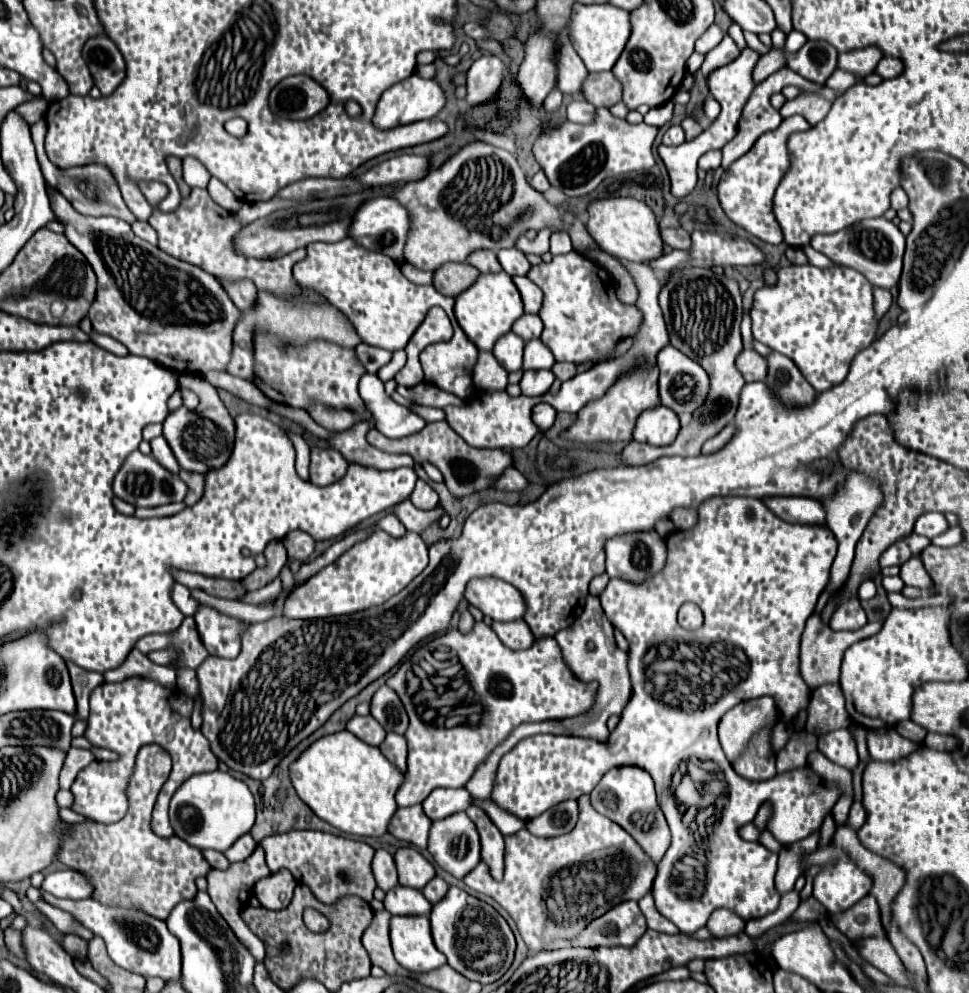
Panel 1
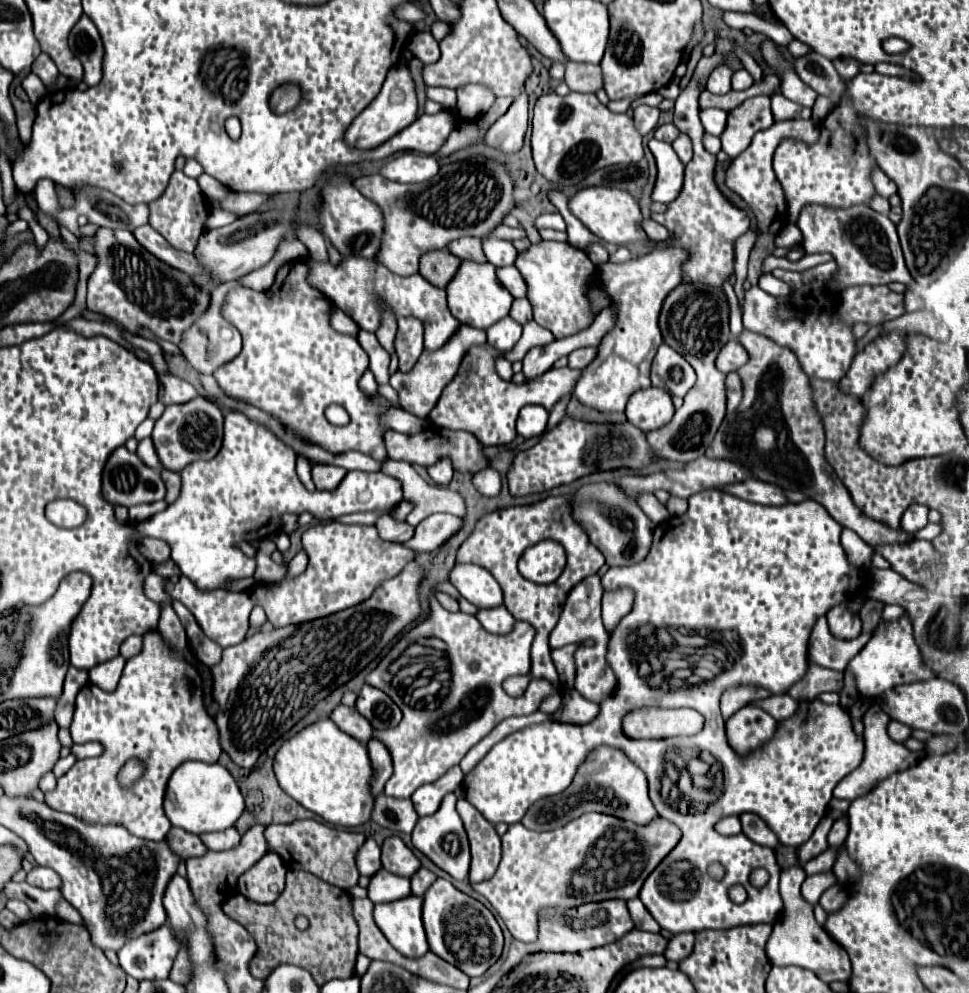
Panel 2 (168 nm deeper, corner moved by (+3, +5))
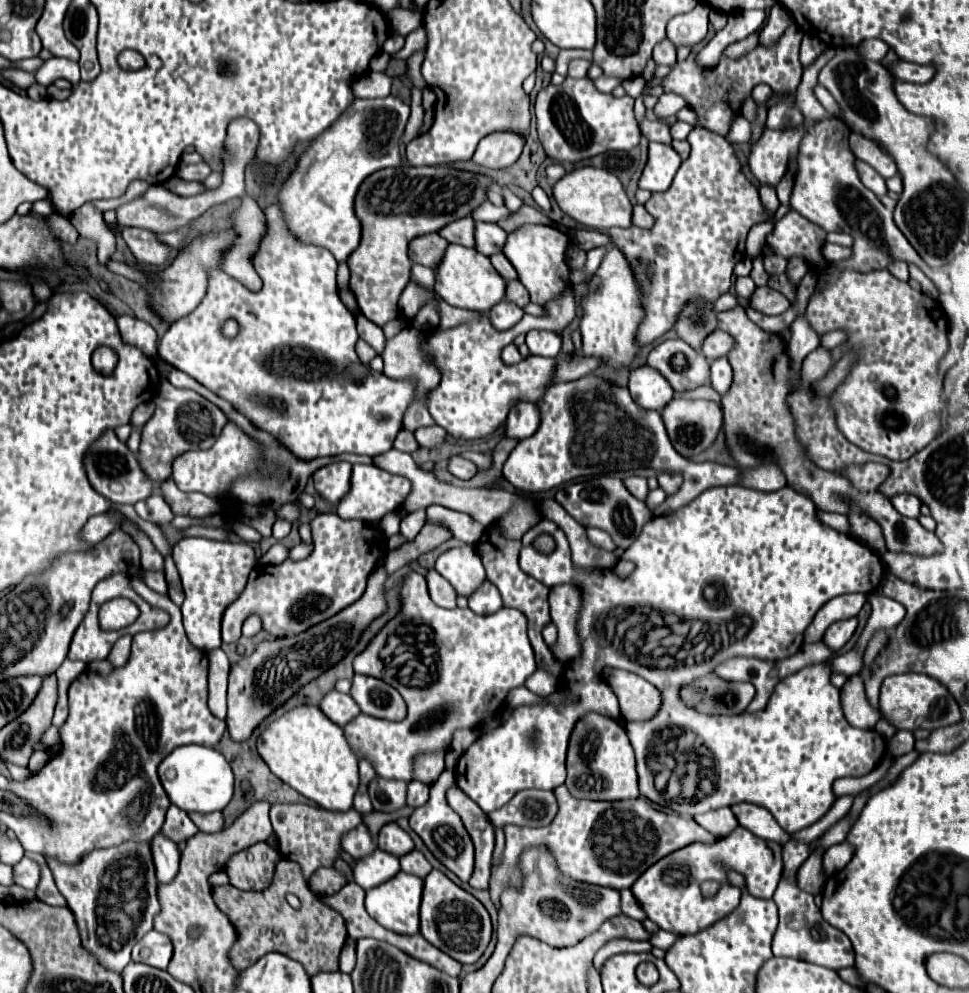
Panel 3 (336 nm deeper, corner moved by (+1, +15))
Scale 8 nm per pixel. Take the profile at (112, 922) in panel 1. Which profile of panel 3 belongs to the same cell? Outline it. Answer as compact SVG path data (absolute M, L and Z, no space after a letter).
M149 931L135 947L133 947L133 961L147 963L157 969L167 969L173 955L173 945L169 937L157 931Z

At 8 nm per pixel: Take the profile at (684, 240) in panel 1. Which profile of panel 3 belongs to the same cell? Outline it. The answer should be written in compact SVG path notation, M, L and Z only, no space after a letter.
M633 205L631 219L633 219L633 225L637 225L637 227L651 227L653 225L653 217L645 211L643 205Z

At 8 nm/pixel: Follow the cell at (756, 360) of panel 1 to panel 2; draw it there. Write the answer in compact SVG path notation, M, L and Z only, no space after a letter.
M731 339L731 341L723 347L723 351L719 353L717 367L719 367L719 371L723 371L723 373L731 373L731 371L737 371L739 367L743 367L747 361L749 361L749 355L747 355L745 347L743 347L737 339Z

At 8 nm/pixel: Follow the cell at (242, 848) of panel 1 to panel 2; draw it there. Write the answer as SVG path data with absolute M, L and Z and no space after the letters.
M235 827L227 829L227 831L221 831L221 833L211 833L211 835L201 835L203 843L211 849L211 851L227 851L227 849L233 849L239 845L241 841L241 835Z

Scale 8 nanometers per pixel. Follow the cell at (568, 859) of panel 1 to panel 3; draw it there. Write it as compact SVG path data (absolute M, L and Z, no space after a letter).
M567 787L555 789L559 811L547 827L505 827L505 851L501 865L491 875L491 899L499 901L505 885L521 885L521 871L517 867L519 855L525 847L545 845L557 859L561 873L575 881L603 885L611 889L631 887L641 873L665 855L679 851L691 843L715 843L717 839L697 825L691 817L665 813L655 809L645 797L623 801L587 801L569 795Z

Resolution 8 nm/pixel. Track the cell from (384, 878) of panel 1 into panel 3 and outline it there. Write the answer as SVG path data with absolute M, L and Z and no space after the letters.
M363 825L351 829L349 833L345 833L341 837L341 847L343 851L347 851L353 859L363 859L365 855L369 855L377 845L371 841L369 831L365 831Z

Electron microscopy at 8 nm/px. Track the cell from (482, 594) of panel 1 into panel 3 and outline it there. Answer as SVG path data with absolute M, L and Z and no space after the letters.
M471 545L455 547L439 555L435 569L441 577L445 577L457 595L471 595L483 581L485 569L479 553Z

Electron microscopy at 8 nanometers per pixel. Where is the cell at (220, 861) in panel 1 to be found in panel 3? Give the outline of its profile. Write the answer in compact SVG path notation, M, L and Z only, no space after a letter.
M171 805L167 809L167 817L165 817L165 825L163 825L163 835L169 837L175 843L187 841L189 837L193 837L199 829L193 825L193 821L189 819L189 815L183 809L177 809L177 805Z

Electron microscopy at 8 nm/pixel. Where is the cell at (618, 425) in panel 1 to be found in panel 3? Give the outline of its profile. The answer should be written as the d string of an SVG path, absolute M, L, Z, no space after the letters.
M611 247L605 253L605 265L601 261L587 289L589 289L589 297L581 299L583 317L579 321L579 331L583 337L583 355L603 357L605 363L611 367L631 365L641 349L635 343L635 333L643 309L641 309L641 293L637 291L637 283L633 281L629 263L625 261L619 249Z

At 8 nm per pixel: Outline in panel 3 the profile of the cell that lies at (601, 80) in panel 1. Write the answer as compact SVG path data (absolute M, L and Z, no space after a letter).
M571 59L571 61L569 61L569 77L573 77L573 79L587 77L589 65L591 65L591 63L585 61L585 59Z

